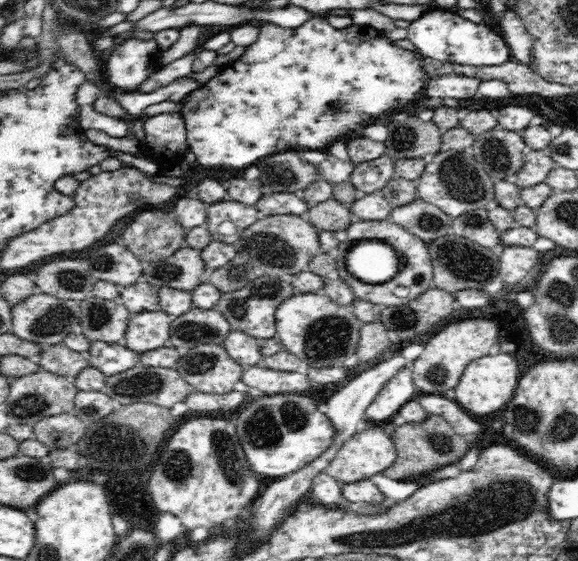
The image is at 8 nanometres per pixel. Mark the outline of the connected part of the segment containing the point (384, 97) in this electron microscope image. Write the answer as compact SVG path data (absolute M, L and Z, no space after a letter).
M320 17L293 29L269 22L260 27L257 41L245 47L241 56L181 101L188 147L195 154L196 163L237 169L245 169L275 153L327 149L333 141L349 139L363 125L382 120L387 111L417 98L429 81L421 60L418 53L401 49L382 31L369 25L335 29Z

